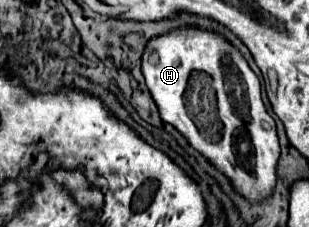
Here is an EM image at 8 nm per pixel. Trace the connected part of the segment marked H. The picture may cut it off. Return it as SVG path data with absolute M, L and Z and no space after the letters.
M178 26L166 34L154 36L148 40L142 54L142 74L154 102L158 104L162 120L178 128L200 154L204 154L232 180L238 192L248 196L252 202L262 200L272 192L276 182L276 162L280 156L276 124L262 102L258 76L226 36L198 26Z

